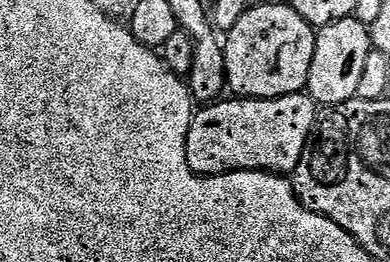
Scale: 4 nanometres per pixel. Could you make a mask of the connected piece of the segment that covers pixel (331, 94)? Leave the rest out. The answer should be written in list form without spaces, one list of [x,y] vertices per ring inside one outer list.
[[[348,18],[328,24],[318,33],[315,43],[314,64],[311,67],[309,88],[317,94],[320,105],[338,106],[348,104],[358,97],[358,87],[365,75],[365,64],[373,49],[373,32],[359,21],[359,18]]]

